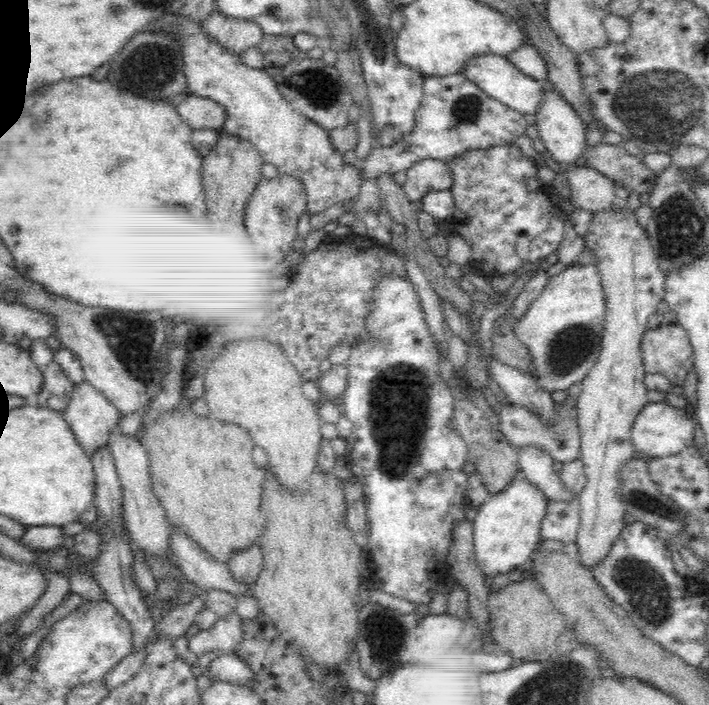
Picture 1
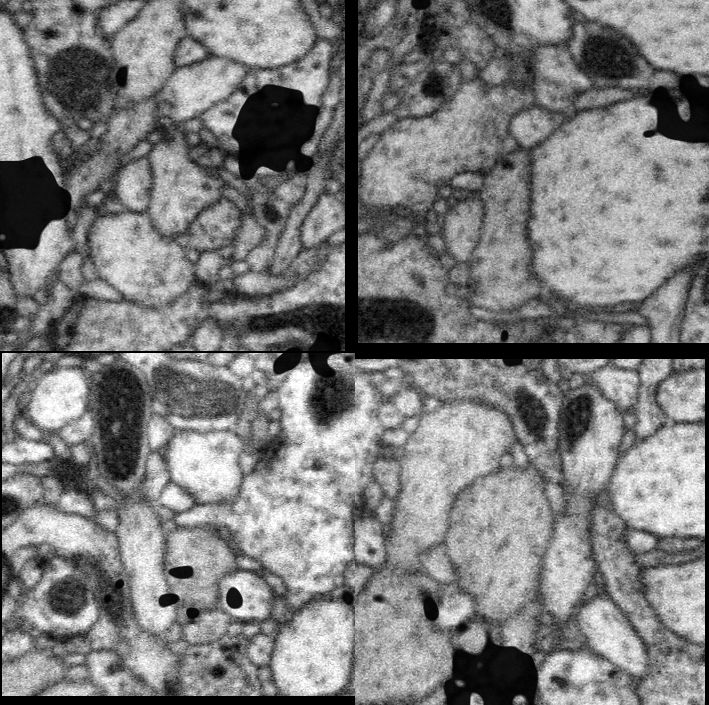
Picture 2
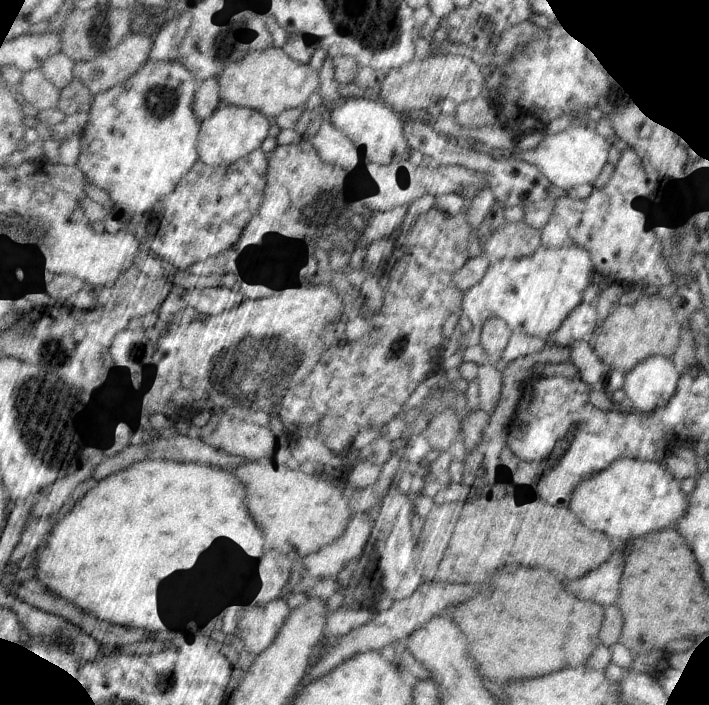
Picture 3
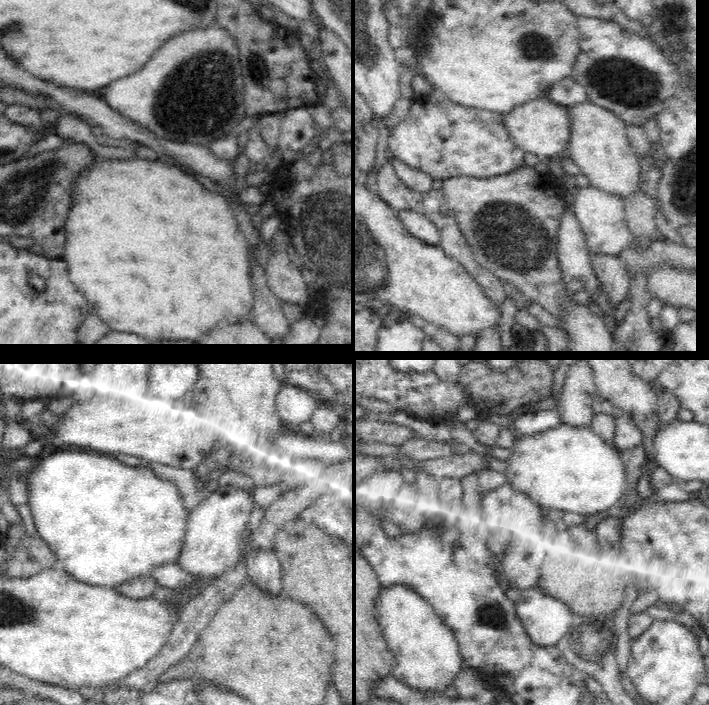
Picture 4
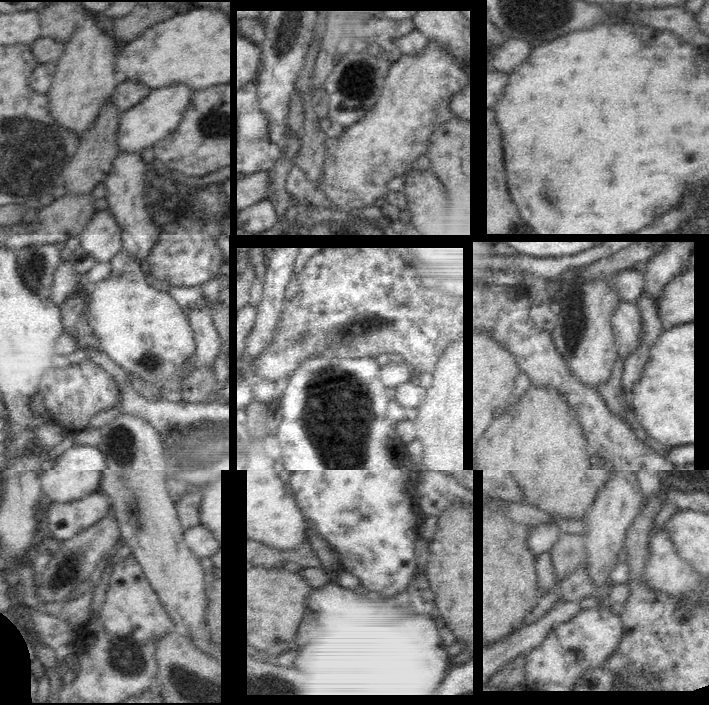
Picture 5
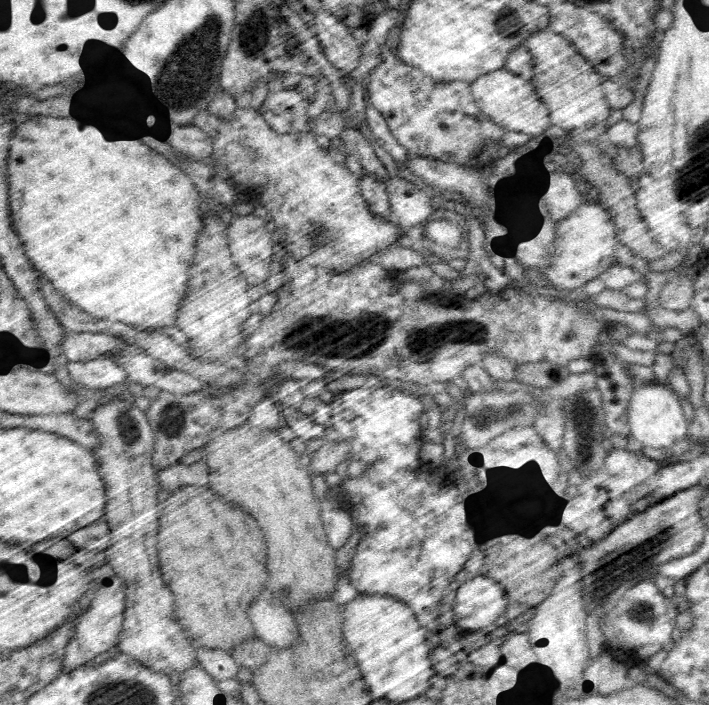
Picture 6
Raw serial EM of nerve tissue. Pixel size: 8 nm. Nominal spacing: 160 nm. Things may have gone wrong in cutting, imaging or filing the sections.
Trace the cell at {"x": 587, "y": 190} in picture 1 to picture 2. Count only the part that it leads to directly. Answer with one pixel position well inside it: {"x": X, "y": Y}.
{"x": 131, "y": 184}

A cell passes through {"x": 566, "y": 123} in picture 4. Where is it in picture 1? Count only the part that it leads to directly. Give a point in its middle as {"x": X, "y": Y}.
{"x": 494, "y": 74}

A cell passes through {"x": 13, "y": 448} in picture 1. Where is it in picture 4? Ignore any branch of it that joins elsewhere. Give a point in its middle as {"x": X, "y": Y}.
{"x": 108, "y": 523}

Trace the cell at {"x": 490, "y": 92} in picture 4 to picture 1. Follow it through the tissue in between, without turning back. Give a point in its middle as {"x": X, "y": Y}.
{"x": 442, "y": 30}

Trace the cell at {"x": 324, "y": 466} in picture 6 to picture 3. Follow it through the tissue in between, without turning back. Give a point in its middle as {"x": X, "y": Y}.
{"x": 442, "y": 432}

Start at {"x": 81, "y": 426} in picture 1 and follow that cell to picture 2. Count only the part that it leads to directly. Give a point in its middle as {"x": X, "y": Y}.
{"x": 619, "y": 386}

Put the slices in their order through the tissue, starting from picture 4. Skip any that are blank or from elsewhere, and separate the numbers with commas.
4, 3, 6, 2, 5, 1

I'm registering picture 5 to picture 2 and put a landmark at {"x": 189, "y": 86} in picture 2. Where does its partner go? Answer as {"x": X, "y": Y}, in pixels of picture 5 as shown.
{"x": 129, "y": 138}

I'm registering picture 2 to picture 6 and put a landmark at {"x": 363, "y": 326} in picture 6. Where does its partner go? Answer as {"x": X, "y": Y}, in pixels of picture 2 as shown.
{"x": 335, "y": 324}

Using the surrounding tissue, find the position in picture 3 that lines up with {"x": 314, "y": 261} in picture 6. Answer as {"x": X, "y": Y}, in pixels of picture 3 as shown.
{"x": 268, "y": 386}

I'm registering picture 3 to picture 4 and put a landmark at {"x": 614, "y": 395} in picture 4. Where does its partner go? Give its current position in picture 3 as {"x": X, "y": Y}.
{"x": 500, "y": 196}

